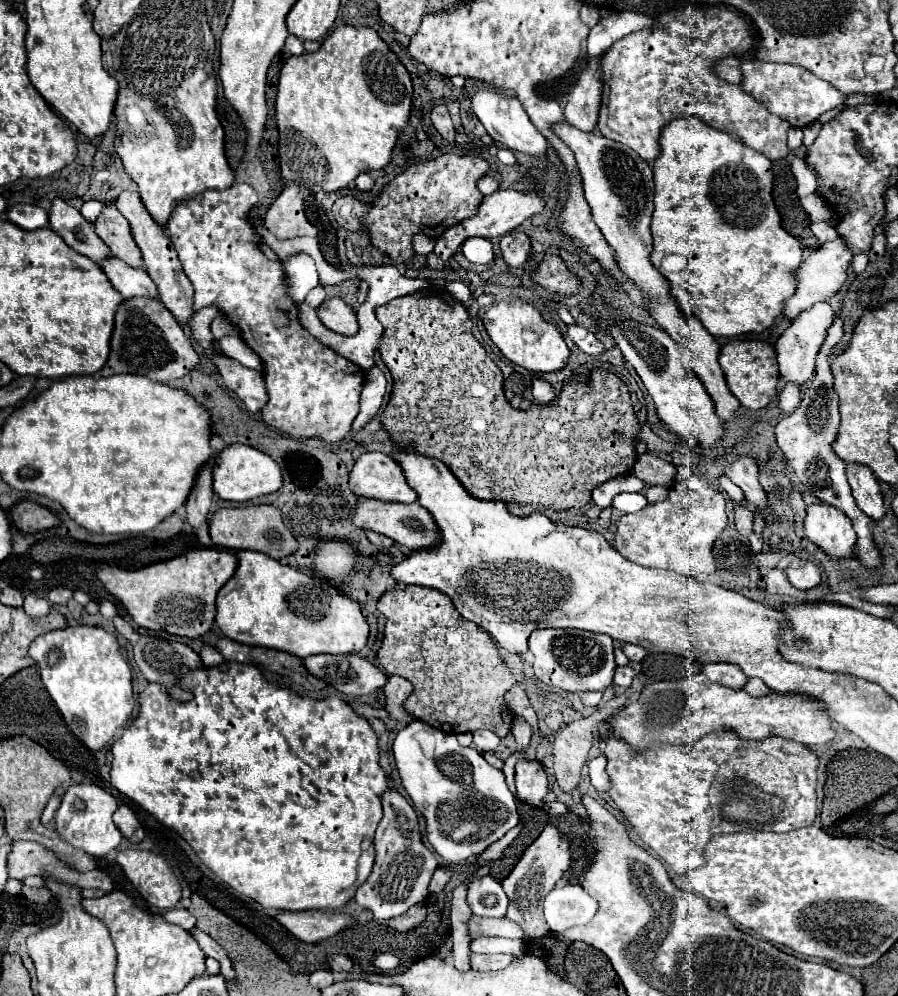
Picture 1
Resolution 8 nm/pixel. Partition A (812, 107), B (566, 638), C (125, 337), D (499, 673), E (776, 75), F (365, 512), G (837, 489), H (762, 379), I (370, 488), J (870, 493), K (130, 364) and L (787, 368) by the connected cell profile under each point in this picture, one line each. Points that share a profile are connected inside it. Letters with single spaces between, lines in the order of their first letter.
A E
B
C K
D
F
G
H
I
J
L

